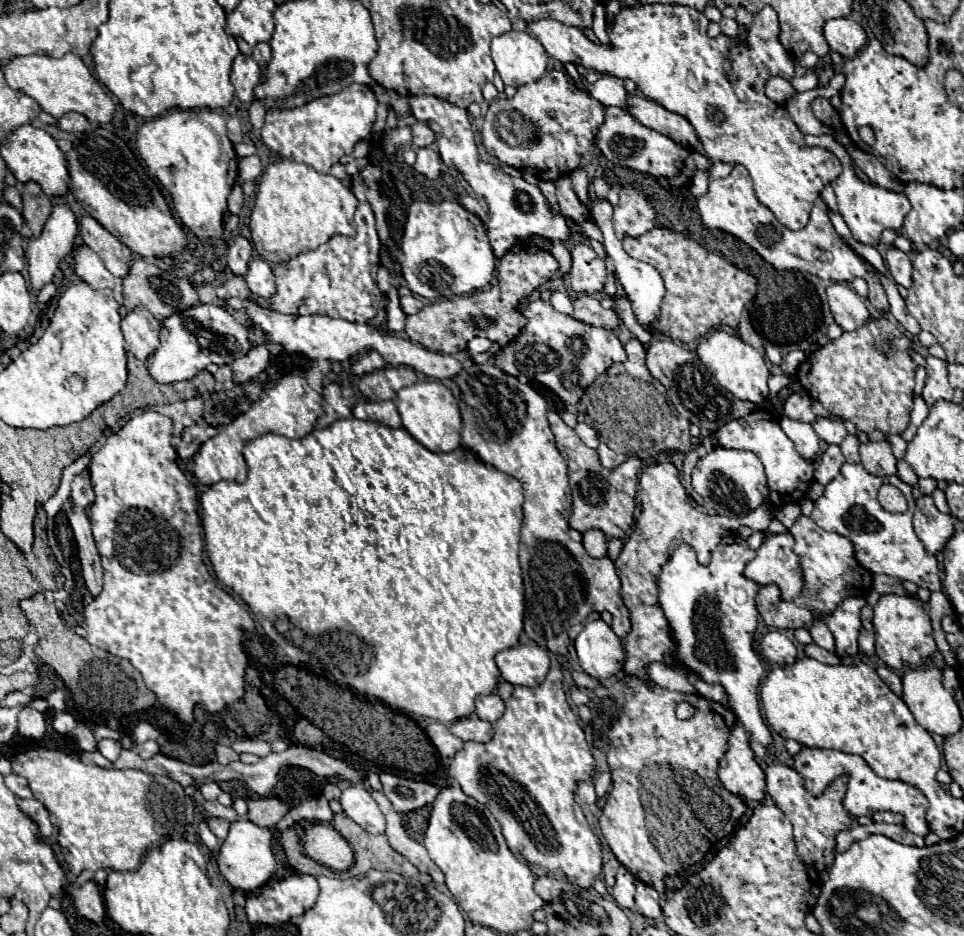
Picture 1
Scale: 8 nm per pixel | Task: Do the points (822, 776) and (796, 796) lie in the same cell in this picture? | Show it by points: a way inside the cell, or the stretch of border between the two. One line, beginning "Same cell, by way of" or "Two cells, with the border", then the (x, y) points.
Two cells, with the border (794, 768), (801, 774), (806, 791), (809, 791), (816, 797), (823, 794), (837, 778), (846, 775), (846, 794), (843, 798), (843, 806), (854, 818)

